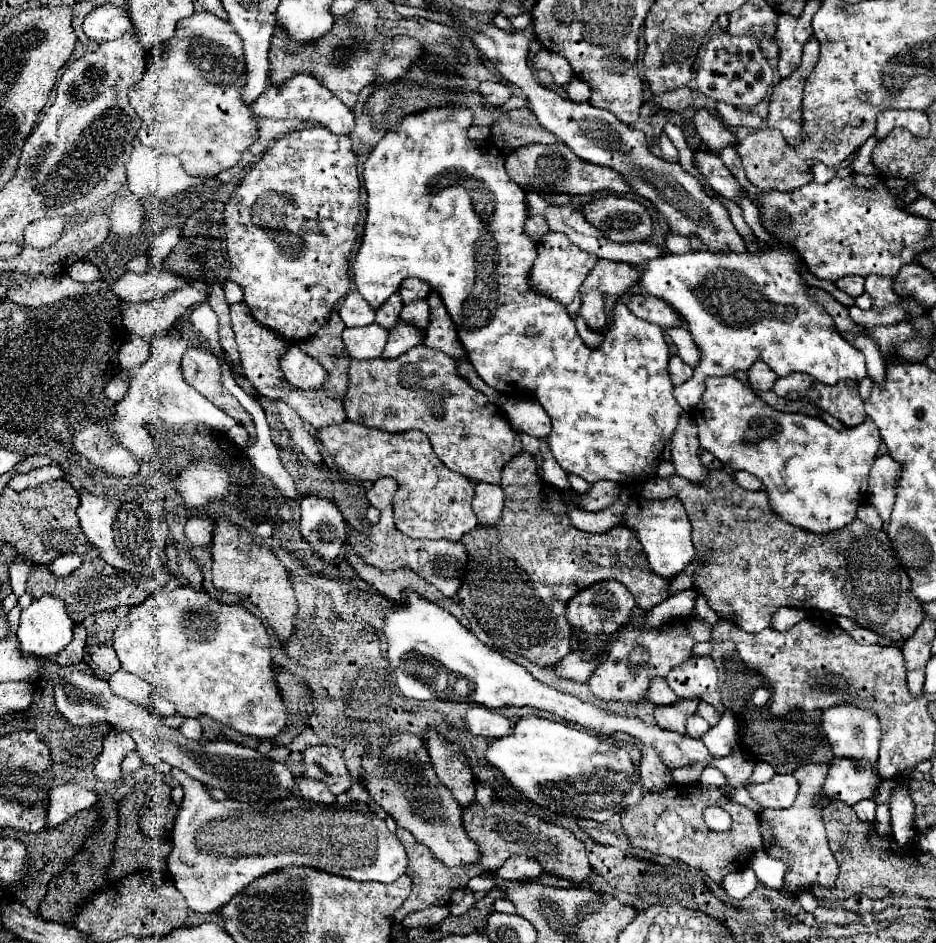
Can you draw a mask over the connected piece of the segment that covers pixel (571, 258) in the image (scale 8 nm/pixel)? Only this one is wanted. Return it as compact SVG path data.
M550 231L538 241L538 259L530 271L530 283L532 287L536 287L536 291L544 291L552 295L552 299L560 299L562 305L568 305L572 303L578 287L584 283L596 261L596 255L578 249L574 243L570 243L566 235Z

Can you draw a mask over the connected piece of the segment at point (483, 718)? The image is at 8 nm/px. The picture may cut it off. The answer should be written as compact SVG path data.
M470 707L464 721L470 725L472 735L482 735L490 739L512 735L512 719L498 715L488 707Z

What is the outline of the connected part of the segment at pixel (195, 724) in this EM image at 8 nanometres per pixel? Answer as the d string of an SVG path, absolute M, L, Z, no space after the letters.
M185 718L178 731L188 739L199 739L202 736L201 725L195 718Z

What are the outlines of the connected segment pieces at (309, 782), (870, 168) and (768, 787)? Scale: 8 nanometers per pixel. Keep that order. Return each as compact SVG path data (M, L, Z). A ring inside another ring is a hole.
M294 777L296 783L296 791L300 791L300 795L304 799L312 799L318 803L334 803L336 795L328 789L328 785L324 781L318 779L308 779L308 777Z
M870 137L866 143L859 149L857 159L855 159L851 168L854 173L863 175L877 175L878 172L871 162L872 151L877 145L878 139Z
M776 775L774 779L770 779L768 783L760 783L760 785L748 785L746 787L754 799L758 799L758 803L764 809L776 809L776 807L790 807L796 799L798 793L798 781L792 775Z

